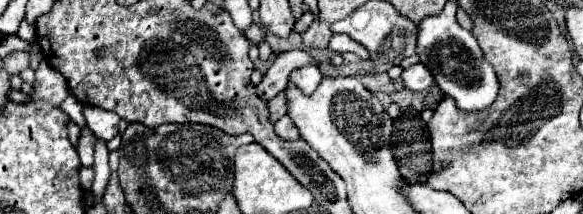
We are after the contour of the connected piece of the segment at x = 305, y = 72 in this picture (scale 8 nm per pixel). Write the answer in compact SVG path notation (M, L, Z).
M311 64L311 66L295 68L291 72L289 80L293 80L299 86L299 90L303 90L303 94L313 94L317 90L319 82L323 80L323 74L321 74L321 70L315 64Z

